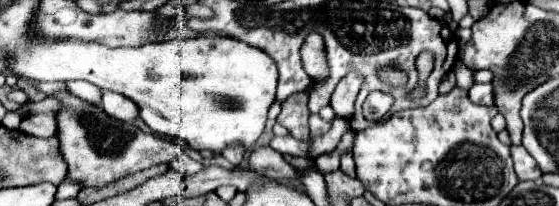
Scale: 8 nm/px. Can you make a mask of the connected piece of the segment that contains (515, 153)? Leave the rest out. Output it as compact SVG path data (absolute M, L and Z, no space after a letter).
M510 145L510 153L512 153L512 161L514 161L514 169L518 179L540 179L542 171L538 169L536 161L528 155L528 151L522 145Z

